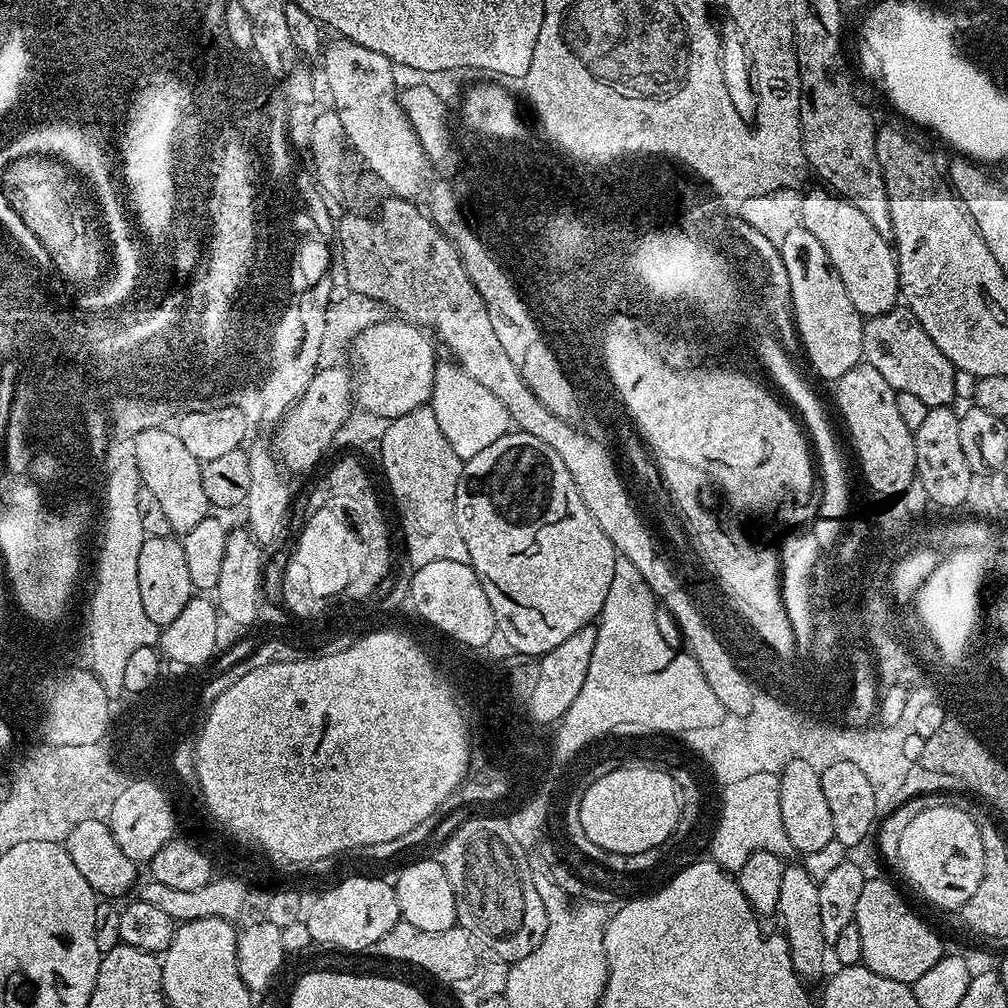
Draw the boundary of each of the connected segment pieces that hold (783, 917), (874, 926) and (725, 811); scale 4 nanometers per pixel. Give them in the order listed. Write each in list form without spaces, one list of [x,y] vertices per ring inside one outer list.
[[[792,866],[785,867],[782,874],[782,891],[778,894],[778,906],[776,912],[780,916],[780,924],[782,927],[782,934],[788,940],[788,949],[790,950],[790,962],[794,964],[794,970],[800,976],[801,980],[811,982],[816,980],[820,975],[823,977],[824,972],[824,952],[826,956],[826,945],[822,938],[822,905],[818,903],[818,890],[820,885],[817,877],[811,876],[804,871],[803,867]]]
[[[888,878],[865,880],[862,895],[858,898],[855,923],[858,938],[862,938],[864,967],[874,970],[874,974],[894,978],[894,982],[911,986],[945,955],[946,948],[939,934],[922,917],[916,916],[915,910],[904,901],[903,894]]]
[[[760,773],[750,778],[739,779],[725,787],[724,805],[720,808],[720,821],[712,836],[711,859],[723,868],[739,870],[742,862],[755,852],[772,852],[776,856],[787,857],[793,846],[786,838],[786,826],[782,826],[782,806],[780,805],[780,777],[774,773]]]

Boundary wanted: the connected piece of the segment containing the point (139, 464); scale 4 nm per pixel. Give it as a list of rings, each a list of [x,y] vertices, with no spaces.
[[[164,426],[142,429],[141,433],[134,438],[135,446],[134,459],[136,468],[140,471],[143,487],[154,490],[154,495],[158,497],[158,502],[162,502],[162,511],[166,513],[166,519],[170,521],[173,533],[183,534],[194,530],[194,526],[198,526],[198,522],[202,522],[202,518],[206,518],[210,514],[210,505],[203,489],[201,461],[196,460],[194,454],[190,454],[190,450],[186,450],[186,446],[182,446],[182,438],[176,435],[175,431],[169,430]]]

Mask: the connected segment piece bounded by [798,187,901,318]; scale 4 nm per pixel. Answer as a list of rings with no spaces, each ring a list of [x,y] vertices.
[[[820,188],[806,193],[799,201],[801,225],[822,242],[822,250],[826,250],[838,278],[842,278],[842,286],[846,286],[846,294],[850,294],[850,302],[854,302],[861,317],[886,314],[897,307],[901,299],[900,265],[896,263],[893,245],[878,234],[873,223],[850,201],[834,191]]]

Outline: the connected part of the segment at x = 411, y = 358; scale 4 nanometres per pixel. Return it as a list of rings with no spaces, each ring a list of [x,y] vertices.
[[[384,318],[362,333],[358,333],[351,342],[350,356],[356,363],[354,368],[354,396],[359,407],[370,415],[381,415],[384,421],[391,422],[410,410],[425,407],[432,398],[432,386],[436,381],[436,348],[432,345],[433,337],[421,325],[404,318]]]

